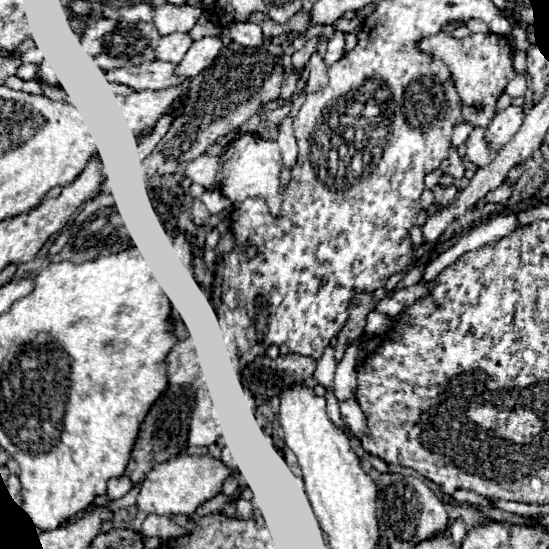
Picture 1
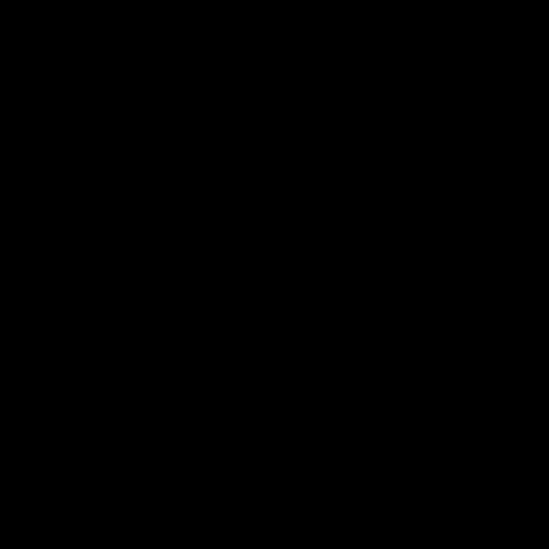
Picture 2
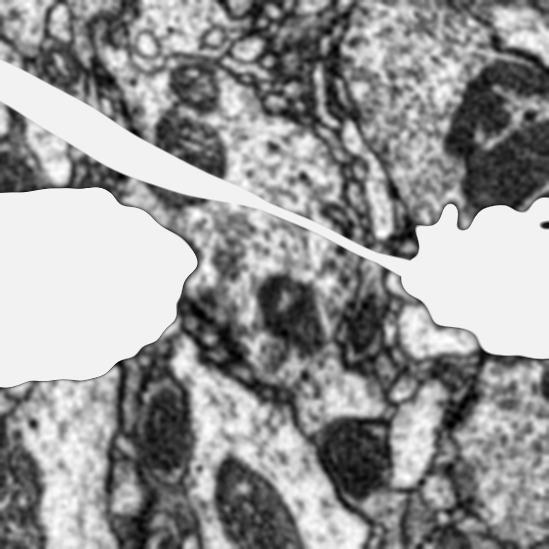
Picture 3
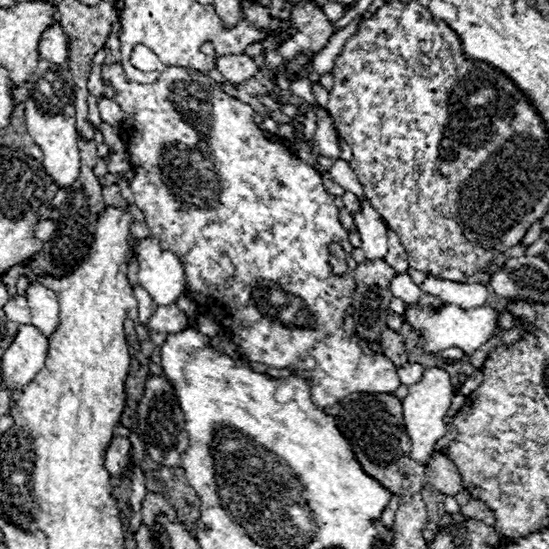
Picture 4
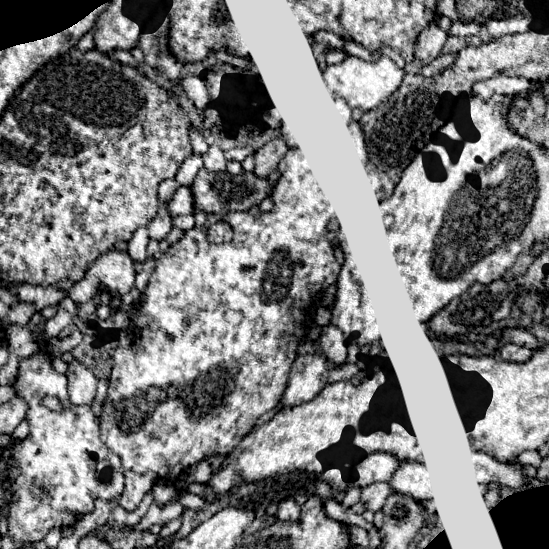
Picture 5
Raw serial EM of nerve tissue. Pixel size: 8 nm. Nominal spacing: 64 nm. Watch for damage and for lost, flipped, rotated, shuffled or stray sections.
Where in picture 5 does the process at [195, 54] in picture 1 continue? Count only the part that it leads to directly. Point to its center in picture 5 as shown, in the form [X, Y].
[377, 466]

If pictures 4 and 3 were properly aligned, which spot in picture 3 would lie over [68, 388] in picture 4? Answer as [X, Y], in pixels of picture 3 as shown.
[64, 412]

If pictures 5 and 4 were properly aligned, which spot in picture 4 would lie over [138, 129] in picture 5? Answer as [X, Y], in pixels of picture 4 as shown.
[451, 223]

